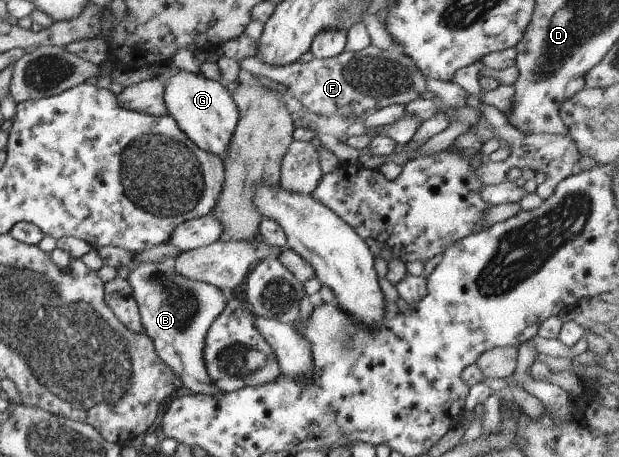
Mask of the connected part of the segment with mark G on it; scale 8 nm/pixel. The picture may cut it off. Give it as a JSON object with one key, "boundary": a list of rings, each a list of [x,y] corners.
{"boundary":[[[175,70],[164,78],[164,82],[168,114],[176,120],[177,126],[199,148],[224,159],[239,120],[238,106],[226,87],[206,78],[202,73],[184,70]]]}

